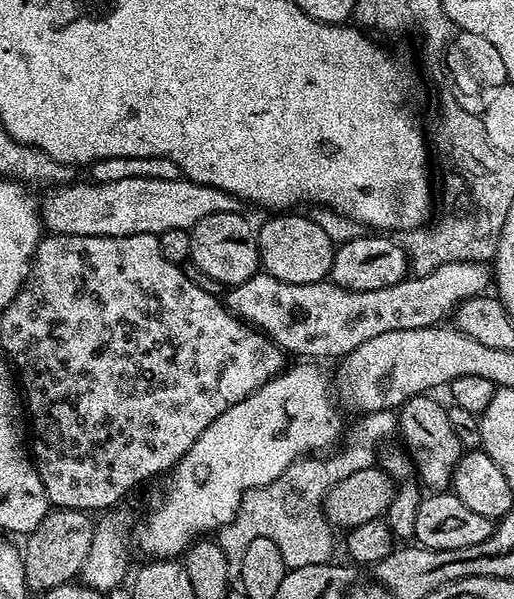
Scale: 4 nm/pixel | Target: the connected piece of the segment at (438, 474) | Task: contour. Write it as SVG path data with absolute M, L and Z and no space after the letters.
M416 394L407 399L397 414L397 430L405 443L409 459L422 487L433 492L445 492L453 485L453 473L462 456L459 436L451 429L451 420L447 420L447 409L433 399L433 396Z

